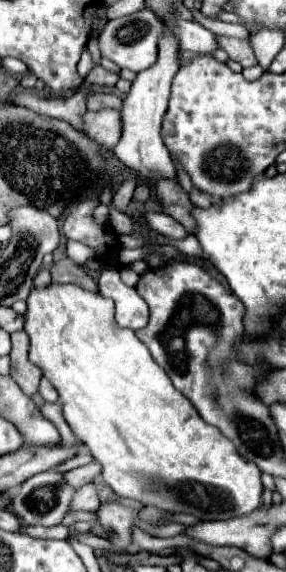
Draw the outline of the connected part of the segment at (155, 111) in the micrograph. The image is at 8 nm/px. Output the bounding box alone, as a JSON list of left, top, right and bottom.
[113,28,179,180]

